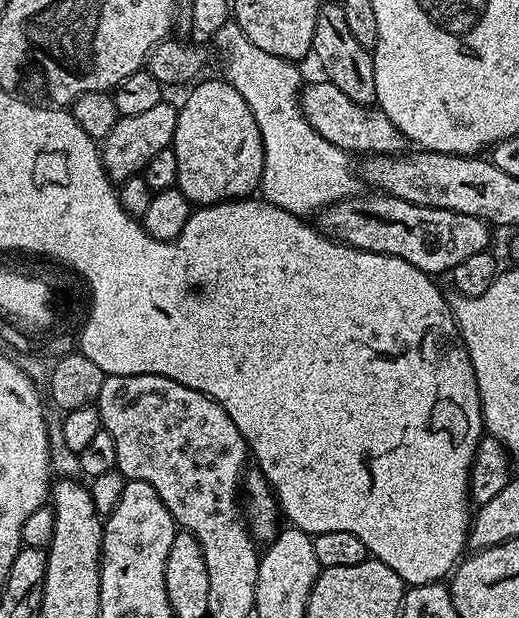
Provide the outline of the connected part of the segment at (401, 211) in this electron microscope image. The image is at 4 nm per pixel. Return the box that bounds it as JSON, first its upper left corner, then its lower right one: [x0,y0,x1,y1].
[316,194,491,274]

